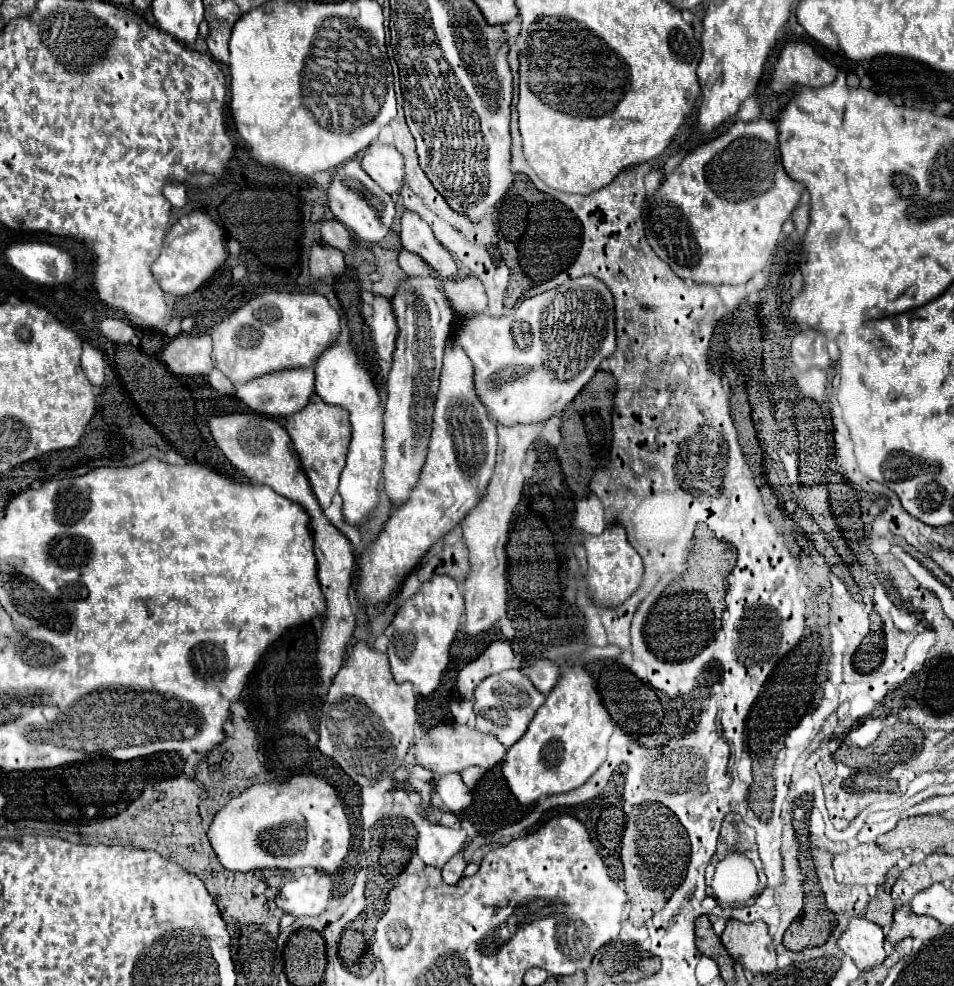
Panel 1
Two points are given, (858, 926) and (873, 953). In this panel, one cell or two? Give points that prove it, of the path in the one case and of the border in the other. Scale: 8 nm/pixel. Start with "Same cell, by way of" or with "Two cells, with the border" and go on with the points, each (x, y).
Same cell, by way of (864, 944)

